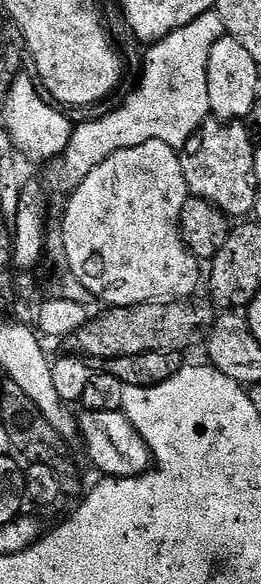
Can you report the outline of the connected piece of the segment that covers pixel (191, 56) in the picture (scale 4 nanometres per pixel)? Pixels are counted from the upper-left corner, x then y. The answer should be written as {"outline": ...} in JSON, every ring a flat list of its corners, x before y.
{"outline":[[206,17,196,19,188,23,187,26,173,31,166,39,158,40,157,43,152,44,146,50,148,52,145,55,141,81,123,105,99,119,89,123,79,123,74,128,68,149,48,164,47,179,50,185,63,195,70,194,82,184,92,170,97,169,109,157,117,152,122,152,123,149,146,144,147,141,163,141,164,144,169,144,175,149,181,149,181,146,189,141,191,143,212,114,208,89,208,67,212,48,220,37,224,36,224,33,225,28,220,19]]}

